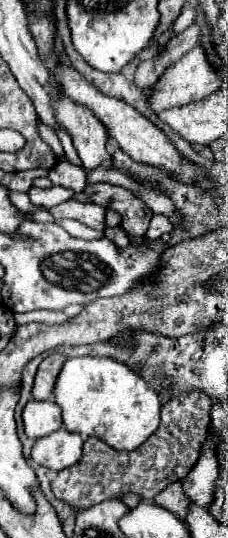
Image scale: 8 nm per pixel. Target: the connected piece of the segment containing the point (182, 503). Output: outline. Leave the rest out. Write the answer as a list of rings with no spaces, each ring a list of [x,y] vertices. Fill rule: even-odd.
[[[172,483],[168,485],[156,499],[154,499],[156,505],[160,507],[166,507],[168,511],[172,511],[174,515],[178,515],[182,521],[184,521],[184,515],[186,515],[186,509],[188,509],[188,501],[184,499],[184,493],[182,493],[182,487],[180,483]]]

